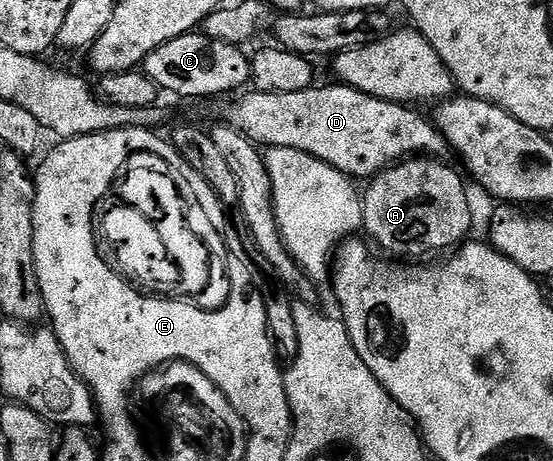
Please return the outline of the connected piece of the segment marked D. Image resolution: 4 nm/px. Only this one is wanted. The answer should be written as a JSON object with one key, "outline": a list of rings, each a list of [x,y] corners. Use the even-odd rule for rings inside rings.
{"outline":[[[331,81],[325,87],[313,85],[302,89],[298,93],[266,93],[255,89],[249,90],[245,99],[236,103],[232,111],[230,122],[237,127],[242,134],[255,143],[261,149],[269,147],[289,147],[298,149],[307,155],[313,155],[321,159],[326,165],[338,169],[343,175],[353,180],[371,180],[373,177],[385,171],[409,157],[440,157],[443,151],[449,150],[449,145],[444,140],[444,134],[436,128],[435,122],[423,115],[423,110],[403,103],[391,103],[385,99],[379,99],[373,95],[362,93],[353,87],[347,87],[345,83]]]}

